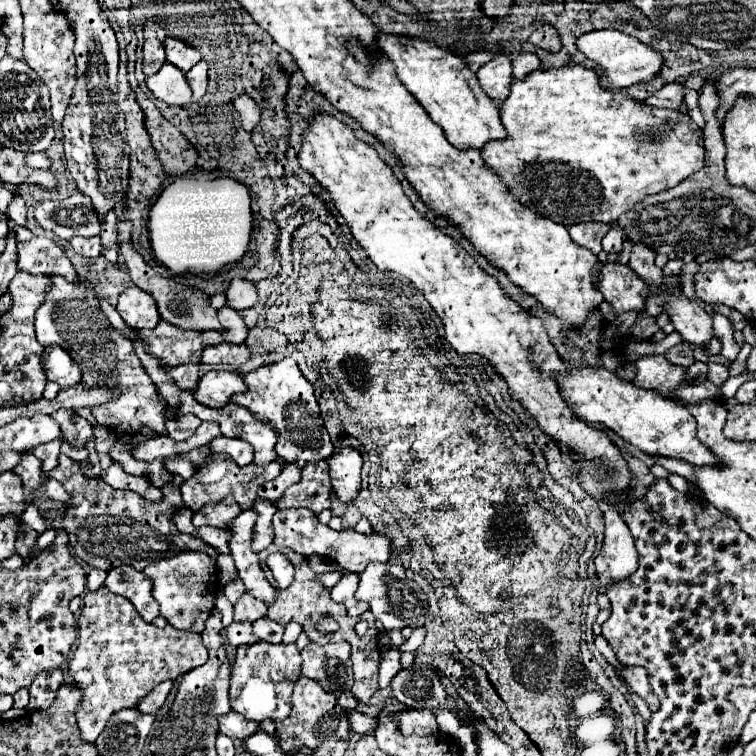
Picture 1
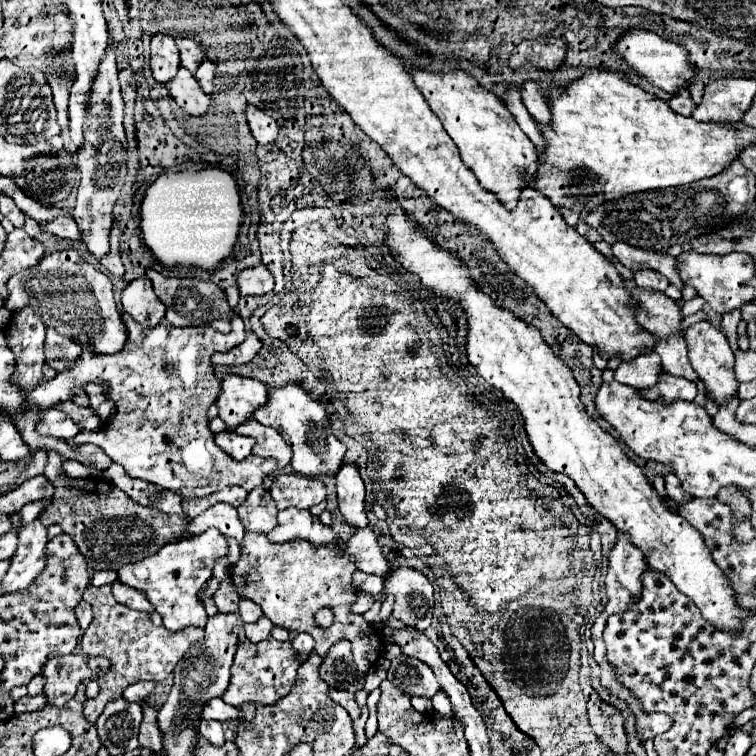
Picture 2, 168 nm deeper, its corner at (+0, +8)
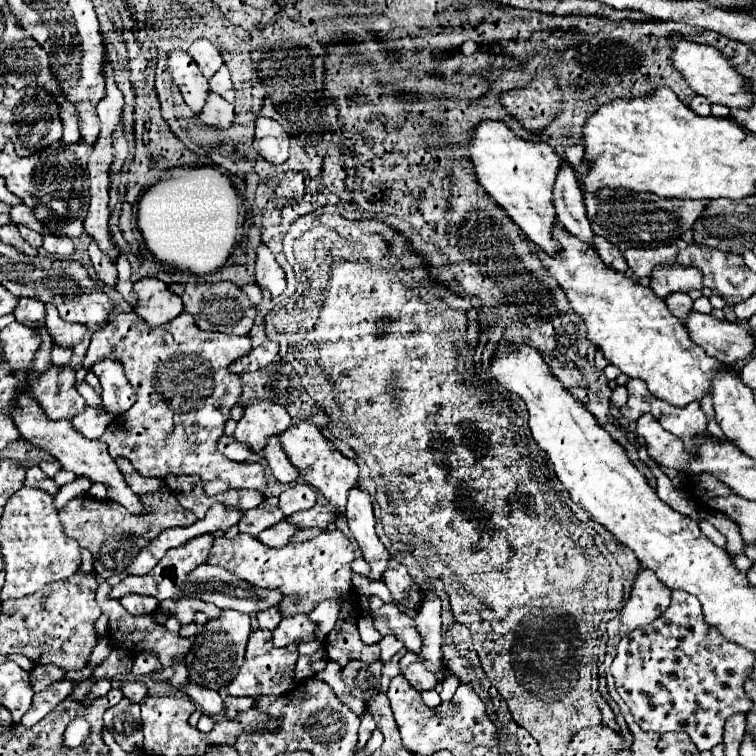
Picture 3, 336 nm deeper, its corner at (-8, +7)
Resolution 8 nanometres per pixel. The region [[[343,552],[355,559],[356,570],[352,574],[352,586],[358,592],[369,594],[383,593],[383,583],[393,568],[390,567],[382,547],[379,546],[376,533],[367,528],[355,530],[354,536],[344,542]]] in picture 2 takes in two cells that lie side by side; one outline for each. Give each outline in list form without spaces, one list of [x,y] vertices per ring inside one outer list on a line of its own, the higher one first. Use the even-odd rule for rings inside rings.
[[[370,525],[367,528],[355,530],[354,536],[344,542],[341,549],[346,554],[352,555],[357,570],[366,574],[373,574],[385,579],[393,570]]]
[[[355,570],[352,574],[352,586],[358,592],[365,591],[369,594],[383,593],[384,579],[373,574],[366,574],[361,570]]]

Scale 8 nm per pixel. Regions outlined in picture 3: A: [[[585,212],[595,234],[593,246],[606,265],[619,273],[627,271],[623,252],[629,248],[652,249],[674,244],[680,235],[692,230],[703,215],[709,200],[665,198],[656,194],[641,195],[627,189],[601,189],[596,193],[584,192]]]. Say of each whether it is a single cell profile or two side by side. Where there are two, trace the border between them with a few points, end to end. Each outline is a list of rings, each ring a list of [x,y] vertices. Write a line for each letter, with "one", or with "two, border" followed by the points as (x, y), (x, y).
A: two, border (595, 235), (603, 236), (623, 251)

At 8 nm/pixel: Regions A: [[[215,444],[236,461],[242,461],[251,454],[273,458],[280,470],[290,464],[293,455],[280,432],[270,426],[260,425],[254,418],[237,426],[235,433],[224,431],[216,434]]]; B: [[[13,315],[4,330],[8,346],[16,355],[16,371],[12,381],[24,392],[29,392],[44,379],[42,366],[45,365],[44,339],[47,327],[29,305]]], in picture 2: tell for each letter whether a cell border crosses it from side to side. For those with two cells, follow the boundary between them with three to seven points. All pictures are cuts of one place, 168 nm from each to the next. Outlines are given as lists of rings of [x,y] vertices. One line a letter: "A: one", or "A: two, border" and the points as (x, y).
A: two, border (235, 433), (248, 435), (253, 439), (254, 445), (251, 453)
B: one

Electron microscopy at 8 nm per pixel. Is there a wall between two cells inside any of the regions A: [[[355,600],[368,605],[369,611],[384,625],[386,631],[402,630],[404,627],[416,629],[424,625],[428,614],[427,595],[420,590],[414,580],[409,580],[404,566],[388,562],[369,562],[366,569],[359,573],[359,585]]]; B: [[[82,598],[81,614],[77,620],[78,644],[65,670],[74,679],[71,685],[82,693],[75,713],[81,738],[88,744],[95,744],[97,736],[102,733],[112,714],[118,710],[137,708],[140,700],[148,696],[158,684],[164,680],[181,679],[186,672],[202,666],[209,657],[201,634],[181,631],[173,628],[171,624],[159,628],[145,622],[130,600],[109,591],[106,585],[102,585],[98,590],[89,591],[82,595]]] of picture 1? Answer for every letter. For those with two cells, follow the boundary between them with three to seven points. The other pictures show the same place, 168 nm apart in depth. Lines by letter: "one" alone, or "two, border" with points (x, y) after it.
A: one
B: one

